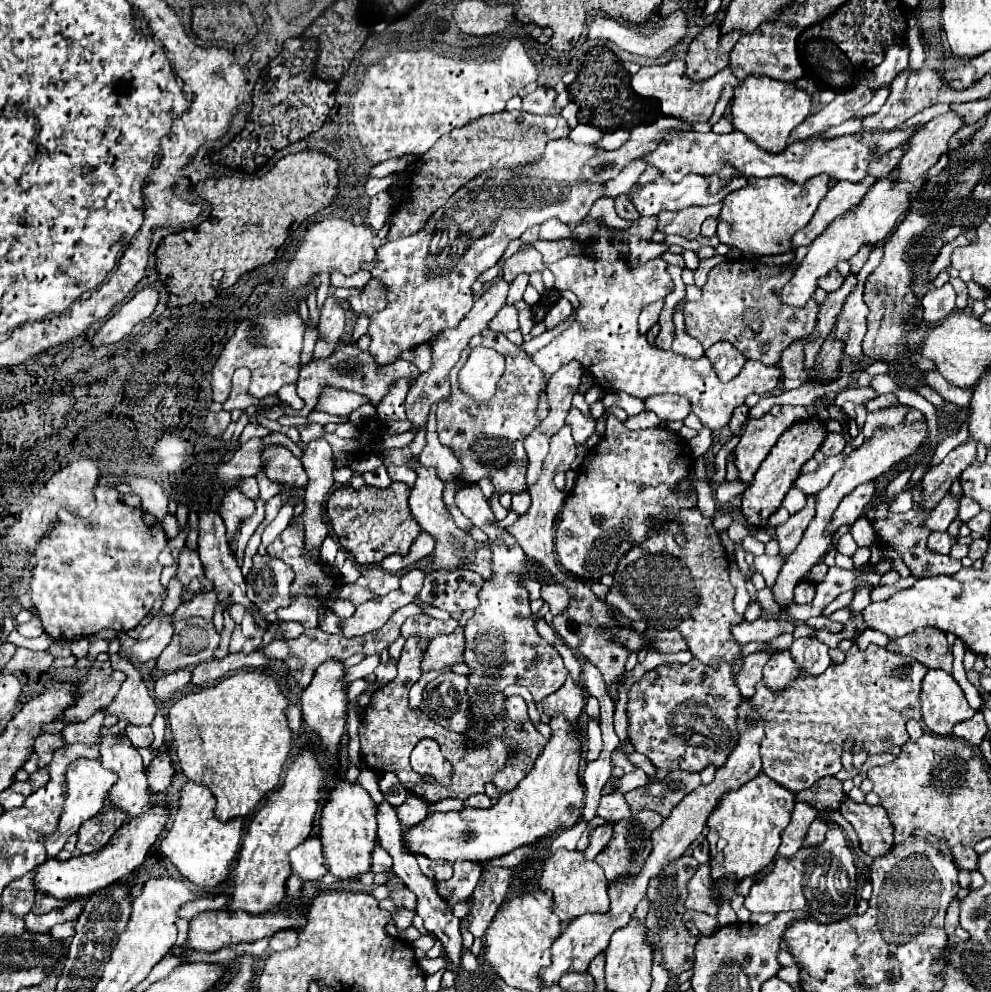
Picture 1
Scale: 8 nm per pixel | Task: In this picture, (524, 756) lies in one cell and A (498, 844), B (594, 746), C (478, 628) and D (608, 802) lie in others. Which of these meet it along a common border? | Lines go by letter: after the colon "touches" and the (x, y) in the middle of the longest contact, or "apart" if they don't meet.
A: touches (529, 770)
B: apart
C: touches (505, 717)
D: apart

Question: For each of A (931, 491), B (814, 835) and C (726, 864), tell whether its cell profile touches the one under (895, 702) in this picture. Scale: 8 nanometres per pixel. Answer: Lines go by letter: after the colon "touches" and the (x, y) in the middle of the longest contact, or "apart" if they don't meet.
A: apart
B: apart
C: touches (777, 782)

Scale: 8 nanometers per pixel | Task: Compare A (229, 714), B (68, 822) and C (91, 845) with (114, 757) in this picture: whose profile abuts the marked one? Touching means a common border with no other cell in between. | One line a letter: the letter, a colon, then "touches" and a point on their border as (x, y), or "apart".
A: apart
B: touches (114, 772)
C: touches (120, 810)

